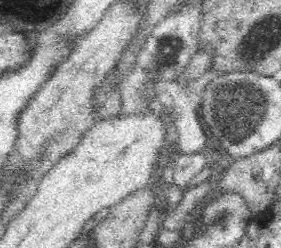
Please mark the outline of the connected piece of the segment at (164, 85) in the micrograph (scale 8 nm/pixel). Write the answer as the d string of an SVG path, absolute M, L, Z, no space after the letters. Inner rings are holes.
M203 76L185 81L159 80L155 82L157 99L173 116L181 154L197 154L207 148L207 136L201 127L199 106L202 100L192 100L192 94L202 94L209 77Z

